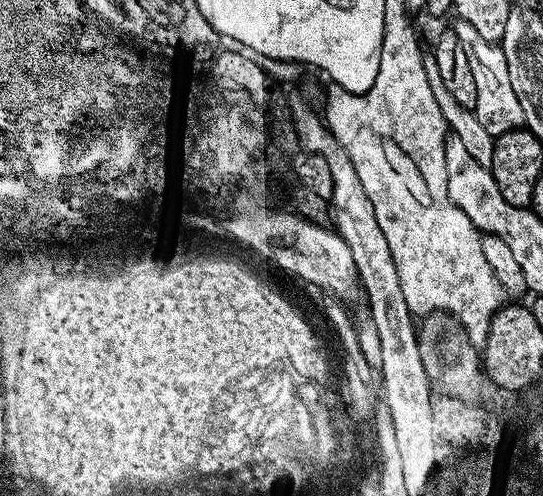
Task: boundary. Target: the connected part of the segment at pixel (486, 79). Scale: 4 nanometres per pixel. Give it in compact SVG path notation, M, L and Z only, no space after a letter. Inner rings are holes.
M458 19L453 24L454 36L464 45L464 53L468 53L468 61L472 65L472 77L476 77L476 105L472 108L478 116L480 125L488 129L495 137L517 131L526 122L524 109L520 109L520 101L516 98L516 93L512 89L512 77L508 77L508 61L504 57L501 46L496 43L484 41L468 21Z

